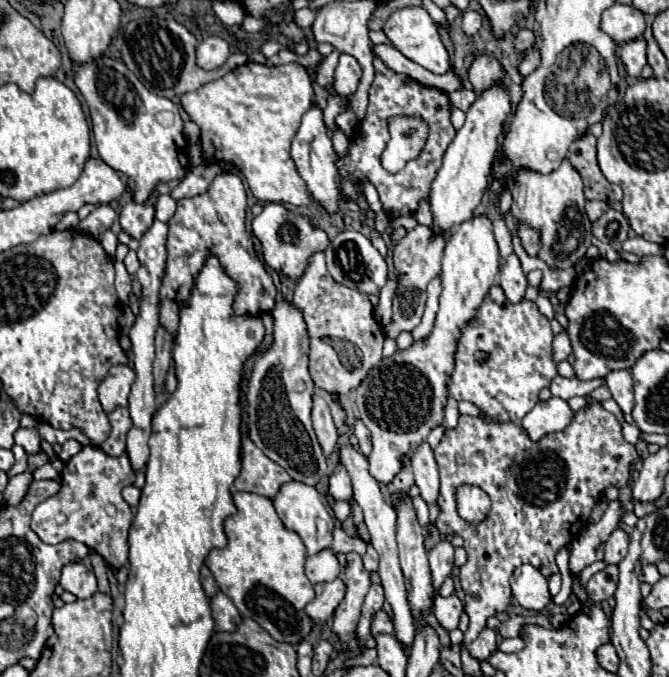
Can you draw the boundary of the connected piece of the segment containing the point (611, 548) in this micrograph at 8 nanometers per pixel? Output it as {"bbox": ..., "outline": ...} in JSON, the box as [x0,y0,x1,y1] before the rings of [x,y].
{"bbox":[603,529,629,565],"outline":[[[615,529],[611,533],[611,537],[607,539],[607,543],[605,543],[605,557],[603,557],[603,561],[607,565],[619,565],[625,559],[627,547],[629,547],[627,533],[623,529]]]}

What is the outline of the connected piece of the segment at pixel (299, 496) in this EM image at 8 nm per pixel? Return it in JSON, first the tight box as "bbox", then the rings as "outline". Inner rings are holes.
{"bbox":[273,481,335,555],"outline":[[[297,481],[285,483],[279,489],[279,493],[273,497],[273,507],[275,507],[279,519],[283,521],[283,525],[301,537],[303,545],[307,547],[307,555],[317,555],[319,551],[323,551],[331,545],[331,541],[333,541],[331,533],[335,527],[335,519],[323,505],[319,491],[315,487],[309,487],[305,483],[297,483]]]}

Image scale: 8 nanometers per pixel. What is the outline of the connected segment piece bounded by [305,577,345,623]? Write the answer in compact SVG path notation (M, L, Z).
M333 579L329 583L319 583L315 587L315 599L313 603L307 605L307 615L315 621L321 623L333 615L337 605L341 603L341 597L345 597L345 583L343 579Z

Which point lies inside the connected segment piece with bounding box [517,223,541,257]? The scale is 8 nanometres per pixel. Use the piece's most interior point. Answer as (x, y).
(530, 239)

